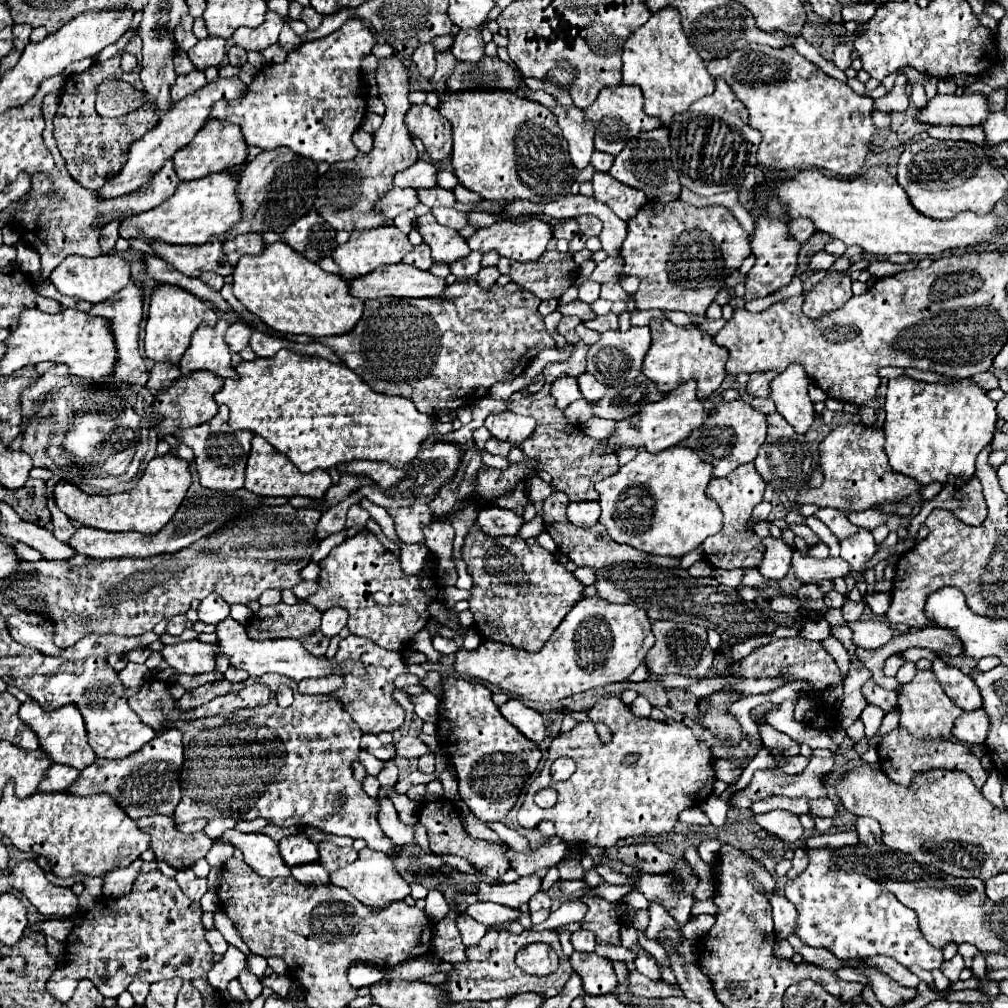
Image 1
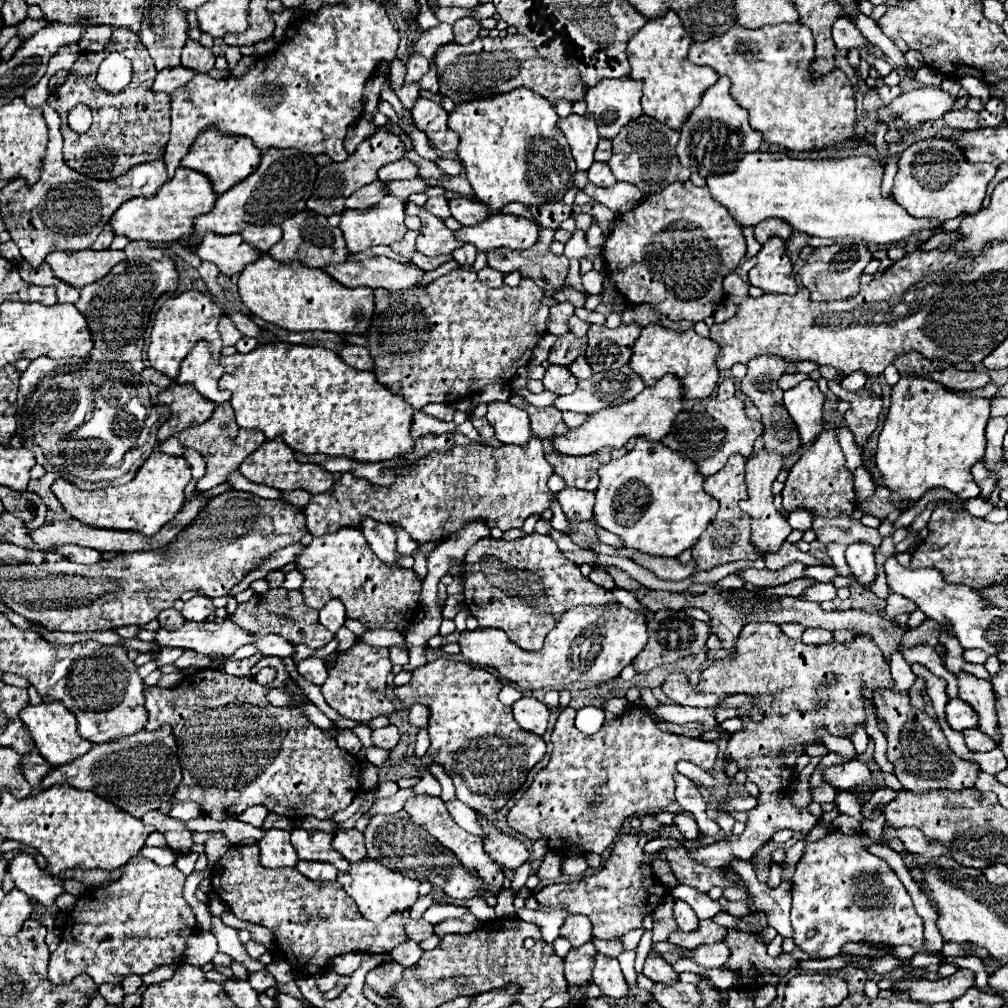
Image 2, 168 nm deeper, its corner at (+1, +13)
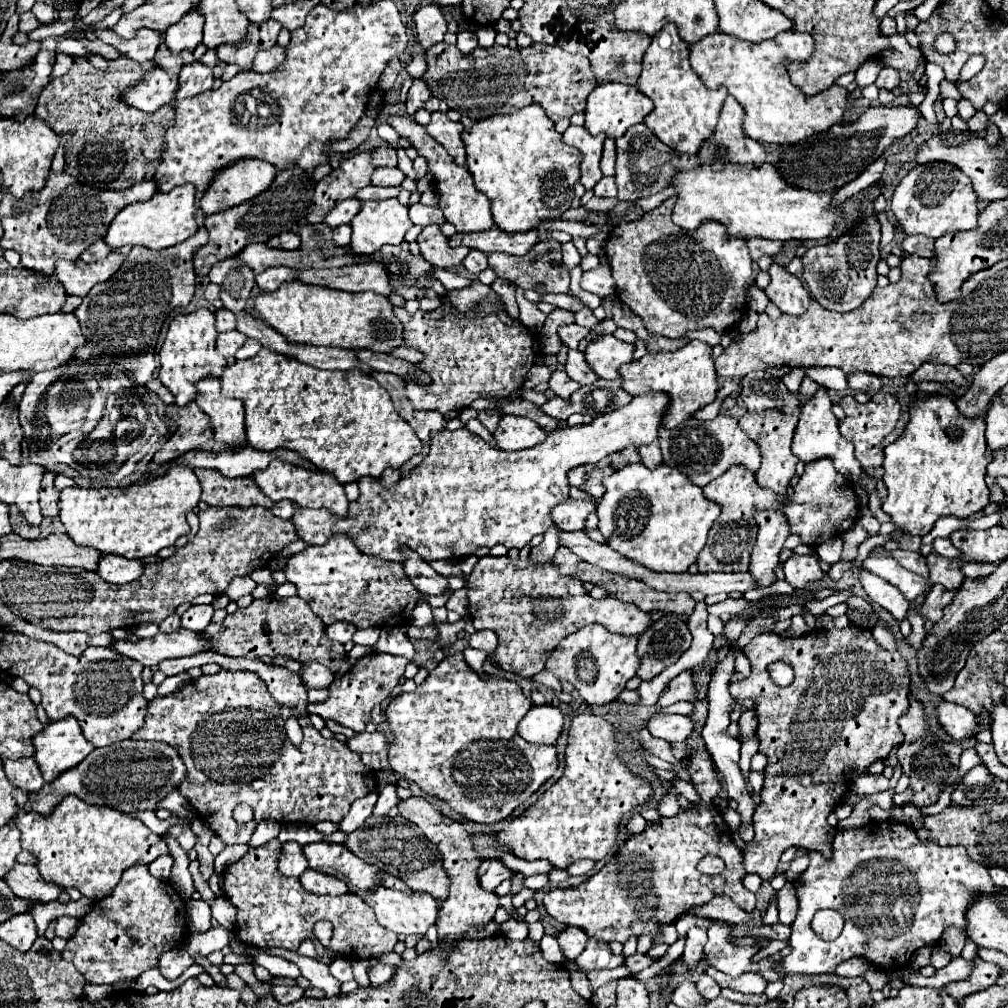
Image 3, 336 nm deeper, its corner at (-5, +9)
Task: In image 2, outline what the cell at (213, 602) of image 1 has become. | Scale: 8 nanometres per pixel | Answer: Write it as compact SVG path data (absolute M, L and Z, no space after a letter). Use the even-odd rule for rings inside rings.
M204 595L192 597L190 601L184 603L184 609L182 609L182 615L186 621L206 621L212 613L214 613L212 599L208 599Z

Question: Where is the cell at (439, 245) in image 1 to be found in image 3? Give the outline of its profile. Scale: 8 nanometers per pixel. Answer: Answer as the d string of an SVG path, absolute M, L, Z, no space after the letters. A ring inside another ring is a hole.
M436 223L422 229L422 233L418 235L418 245L420 245L422 257L428 263L442 267L442 269L450 269L454 265L460 265L462 259L470 251L466 247L450 247L448 237L442 235L442 231Z

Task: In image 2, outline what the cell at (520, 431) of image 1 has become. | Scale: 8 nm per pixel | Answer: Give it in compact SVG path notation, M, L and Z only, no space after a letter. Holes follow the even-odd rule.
M490 403L486 419L496 431L496 439L506 445L526 445L532 437L528 413L510 403Z

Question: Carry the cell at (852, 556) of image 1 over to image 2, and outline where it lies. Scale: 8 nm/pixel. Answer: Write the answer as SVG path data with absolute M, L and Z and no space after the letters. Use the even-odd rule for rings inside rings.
M852 543L846 549L846 561L852 569L852 575L856 577L856 581L868 589L874 579L876 579L876 563L874 563L874 551L870 545L866 543Z

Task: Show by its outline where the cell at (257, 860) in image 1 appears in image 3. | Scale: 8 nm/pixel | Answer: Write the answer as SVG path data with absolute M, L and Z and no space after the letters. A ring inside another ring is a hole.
M294 841L282 843L282 853L280 853L280 861L278 861L278 871L282 875L292 875L292 877L300 877L304 871L308 869L306 865L306 857L302 853L302 847Z

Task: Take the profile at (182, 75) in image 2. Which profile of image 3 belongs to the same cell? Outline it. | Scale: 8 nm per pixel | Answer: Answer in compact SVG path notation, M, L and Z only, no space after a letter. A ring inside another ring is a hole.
M156 69L154 73L146 75L146 81L142 81L142 85L128 89L126 103L146 113L154 113L164 103L172 103L176 91L178 91L178 79L170 79L168 73Z

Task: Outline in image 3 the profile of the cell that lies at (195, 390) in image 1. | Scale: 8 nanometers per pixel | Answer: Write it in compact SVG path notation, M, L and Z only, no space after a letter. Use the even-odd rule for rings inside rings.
M190 401L184 407L166 405L166 415L176 421L178 431L154 455L154 463L174 461L182 453L192 451L192 449L204 445L214 435L210 419L206 419L206 413L194 401Z

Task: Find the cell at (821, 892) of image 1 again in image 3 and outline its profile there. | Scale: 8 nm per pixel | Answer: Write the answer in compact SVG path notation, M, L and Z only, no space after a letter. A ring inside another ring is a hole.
M870 821L860 829L838 831L832 841L832 859L826 859L818 851L810 851L808 869L794 881L798 897L798 915L794 919L789 938L792 953L784 957L778 967L784 973L832 973L840 963L852 957L866 957L872 965L884 971L904 969L914 951L922 945L938 943L944 925L966 927L964 913L972 897L978 893L994 891L994 883L988 869L970 861L962 845L942 847L932 839L918 839L916 831L898 821ZM818 909L834 909L844 917L842 935L834 941L822 941L810 927L810 921Z

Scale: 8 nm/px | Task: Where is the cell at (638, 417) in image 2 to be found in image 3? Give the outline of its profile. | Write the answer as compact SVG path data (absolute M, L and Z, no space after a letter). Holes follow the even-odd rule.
M646 393L636 395L628 405L598 415L592 423L580 425L580 427L558 427L548 437L532 447L522 451L504 451L496 447L488 447L488 443L482 441L482 437L470 433L466 427L458 431L438 431L432 435L430 453L426 459L412 469L406 477L402 477L394 487L384 487L374 477L362 477L358 481L360 497L350 503L348 517L338 517L330 513L328 509L308 509L300 507L292 521L302 541L310 545L324 545L328 539L336 533L350 535L358 549L362 553L380 557L384 561L402 561L402 555L398 551L400 545L408 545L414 549L424 561L434 559L462 559L470 555L476 547L494 547L496 543L502 543L504 547L518 547L530 543L530 539L538 533L544 533L552 525L550 511L568 499L568 477L566 473L572 467L586 465L586 463L598 463L606 455L620 451L628 445L648 445L658 439L658 429L662 425L662 419L666 415L666 409L670 407L670 397L666 393Z

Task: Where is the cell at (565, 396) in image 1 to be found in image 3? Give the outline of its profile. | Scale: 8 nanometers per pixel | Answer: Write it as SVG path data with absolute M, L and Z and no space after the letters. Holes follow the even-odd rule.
M556 369L556 371L552 373L548 385L550 385L550 389L552 389L558 397L562 397L562 399L568 399L574 391L580 389L580 385L574 383L574 381L566 375L564 369Z

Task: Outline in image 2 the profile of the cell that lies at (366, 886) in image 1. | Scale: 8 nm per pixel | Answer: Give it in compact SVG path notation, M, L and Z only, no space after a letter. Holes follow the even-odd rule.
M364 859L352 865L348 873L338 873L336 881L356 901L360 913L374 923L384 921L384 917L388 917L390 913L402 913L402 911L412 909L412 905L420 897L418 895L420 883L416 879L410 879L402 873L394 873L388 867L384 867L380 861L374 861L374 859Z

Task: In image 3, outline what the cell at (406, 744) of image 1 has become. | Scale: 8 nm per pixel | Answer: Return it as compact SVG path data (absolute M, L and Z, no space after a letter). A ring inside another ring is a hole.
M364 731L354 739L348 739L348 747L356 753L380 753L388 749L388 739L380 731L374 731L374 733Z

